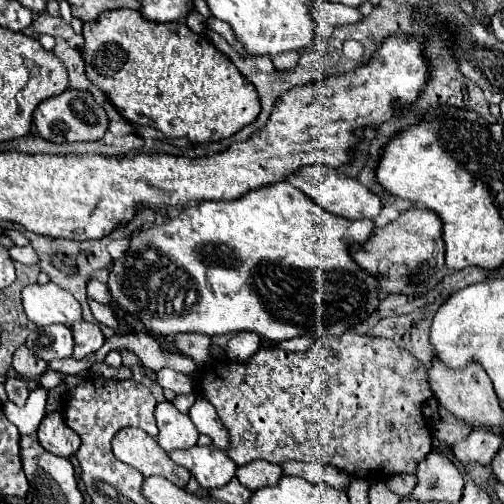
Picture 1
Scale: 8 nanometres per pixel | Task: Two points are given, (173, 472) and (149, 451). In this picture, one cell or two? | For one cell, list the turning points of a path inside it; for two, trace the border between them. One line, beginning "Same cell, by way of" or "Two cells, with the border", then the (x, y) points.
Same cell, by way of (164, 459)

